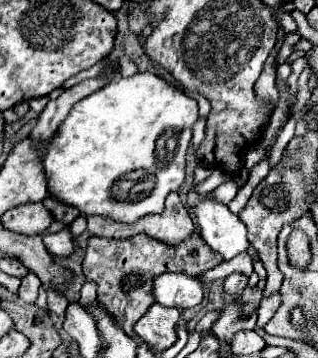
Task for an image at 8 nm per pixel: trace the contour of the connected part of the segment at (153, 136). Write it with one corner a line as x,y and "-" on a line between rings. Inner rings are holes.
136,73
134,77
116,77
106,87
80,99
58,127
50,151
44,159
50,193
76,207
82,215
106,215
116,221
132,223
150,213
164,211
168,193
184,183
186,151
192,139
192,125
198,121
198,103
178,87
154,73

